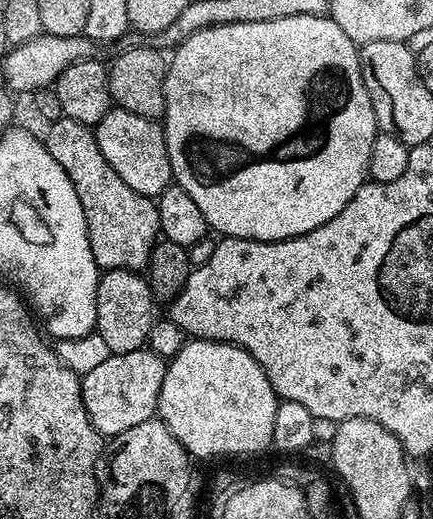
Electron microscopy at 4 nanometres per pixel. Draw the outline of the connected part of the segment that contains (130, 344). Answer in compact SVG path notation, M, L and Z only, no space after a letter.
M109 268L97 282L97 318L94 332L101 336L112 354L126 354L148 343L154 323L154 297L147 279L131 268Z

